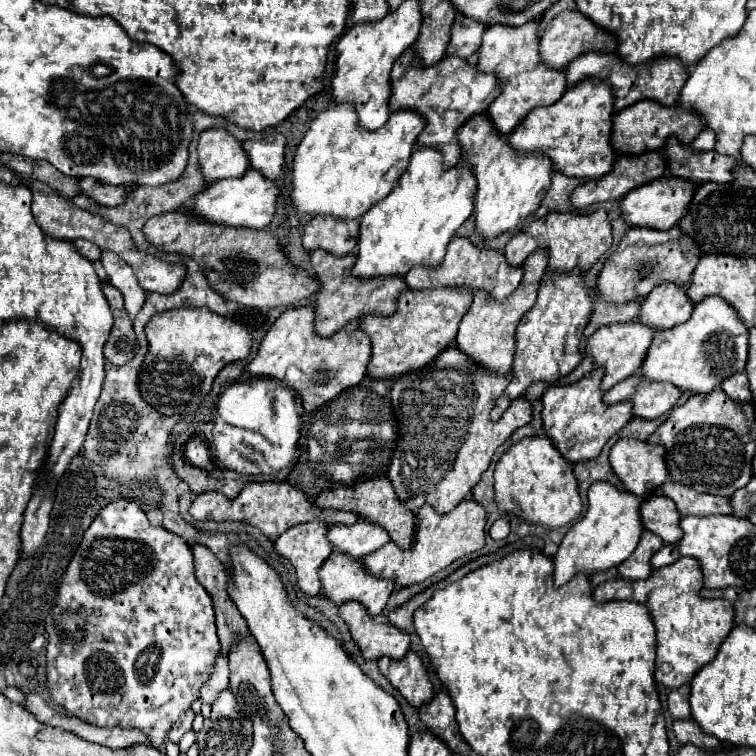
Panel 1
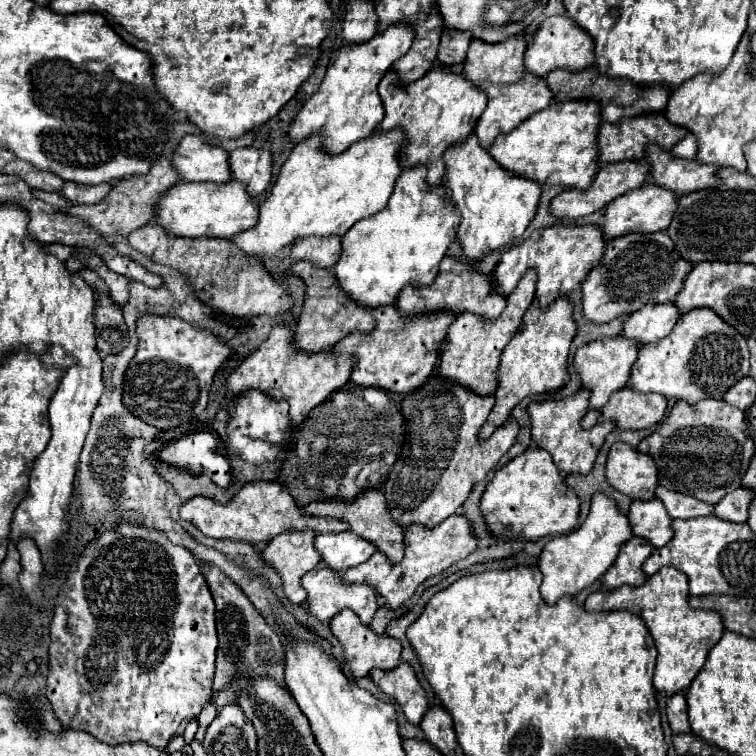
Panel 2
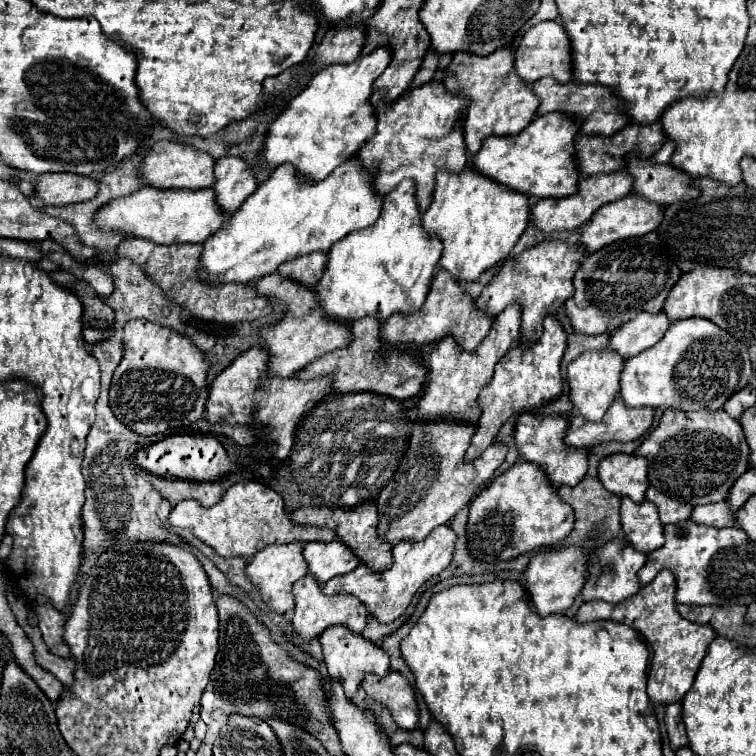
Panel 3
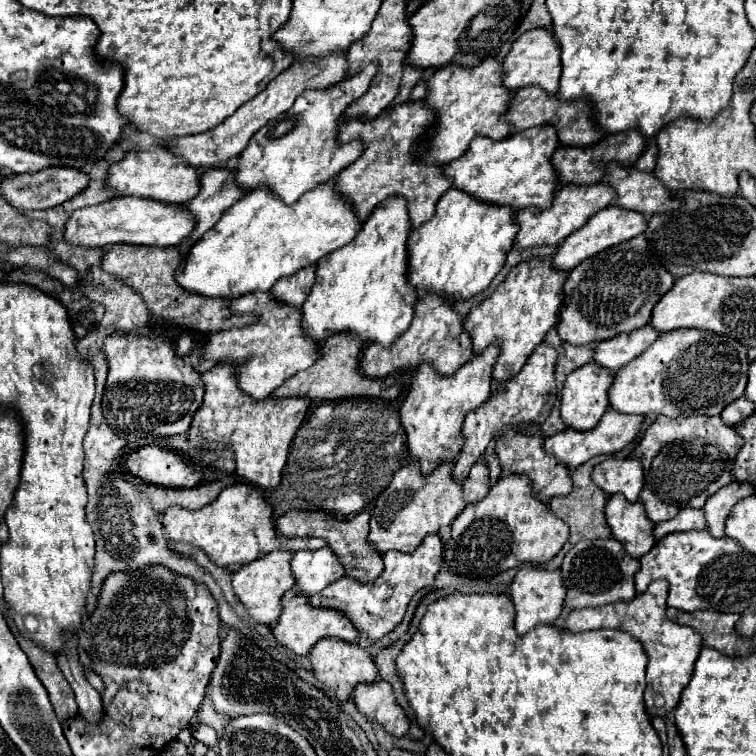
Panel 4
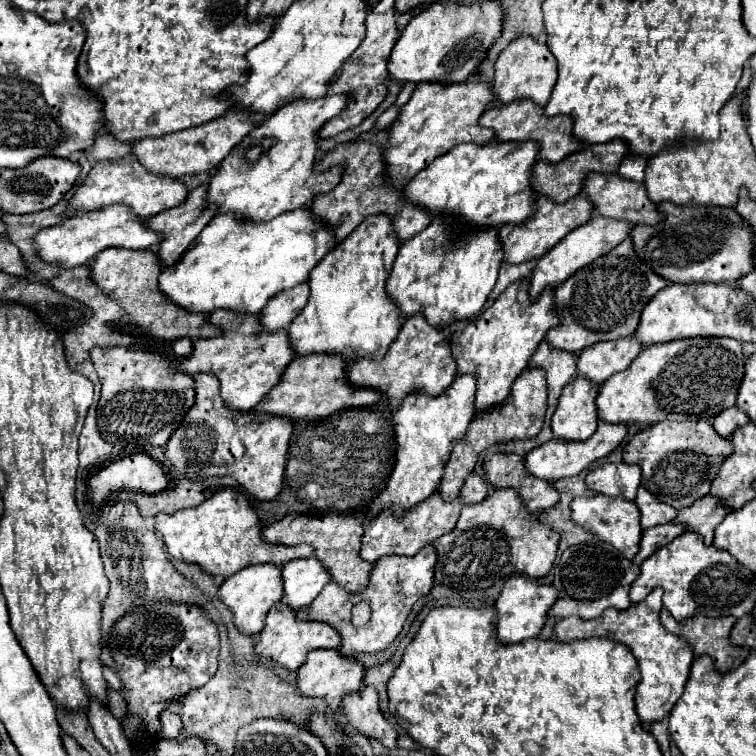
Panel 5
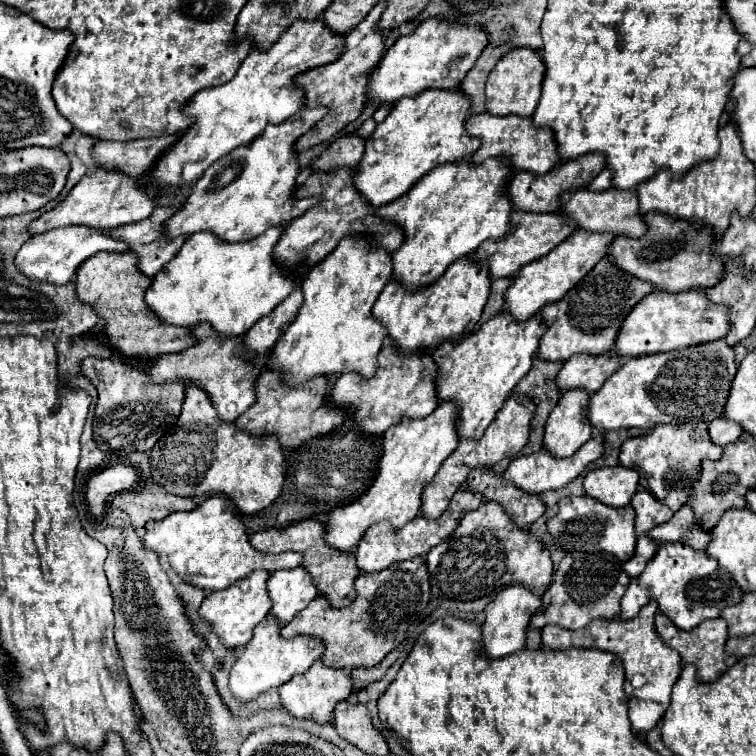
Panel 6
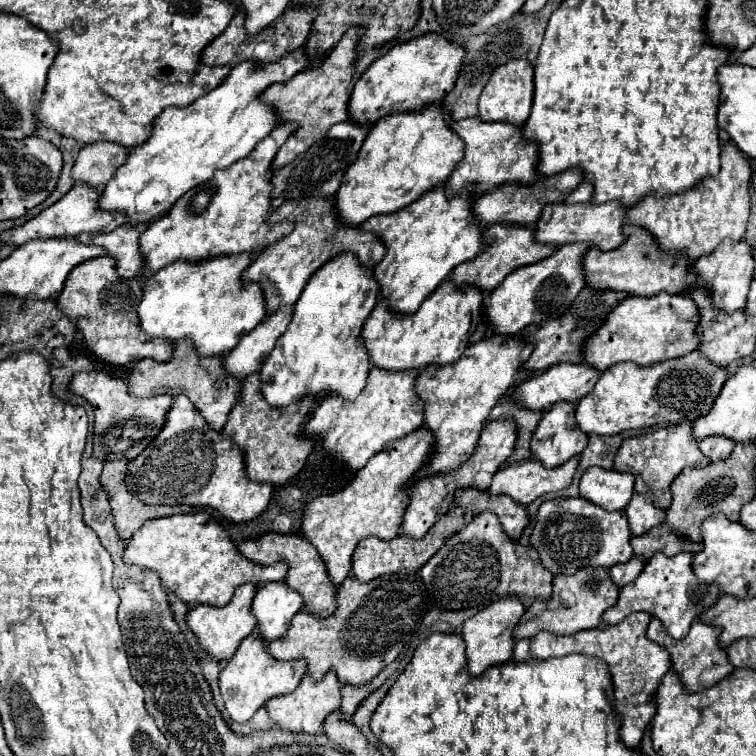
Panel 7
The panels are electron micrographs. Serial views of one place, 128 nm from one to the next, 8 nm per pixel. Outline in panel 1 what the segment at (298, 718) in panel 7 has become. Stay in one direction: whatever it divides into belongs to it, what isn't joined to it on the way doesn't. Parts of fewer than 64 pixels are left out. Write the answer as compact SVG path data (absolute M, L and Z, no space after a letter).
M348 602L348 604L342 604L340 606L340 616L344 618L344 622L348 624L348 630L354 638L354 642L358 644L360 648L360 654L364 660L380 660L384 656L388 656L390 660L402 660L404 654L408 652L408 646L410 646L410 636L404 634L402 630L394 628L392 624L384 622L384 620L374 620L368 616L368 612L364 612L364 606L362 604L356 604L356 602Z

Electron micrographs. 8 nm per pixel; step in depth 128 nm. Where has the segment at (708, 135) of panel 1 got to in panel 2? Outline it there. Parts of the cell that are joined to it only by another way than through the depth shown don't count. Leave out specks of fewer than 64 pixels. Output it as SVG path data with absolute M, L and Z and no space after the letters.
M692 136L682 138L682 140L670 150L670 154L676 156L676 158L688 158L688 160L692 160L692 156L696 156L696 140L692 140Z

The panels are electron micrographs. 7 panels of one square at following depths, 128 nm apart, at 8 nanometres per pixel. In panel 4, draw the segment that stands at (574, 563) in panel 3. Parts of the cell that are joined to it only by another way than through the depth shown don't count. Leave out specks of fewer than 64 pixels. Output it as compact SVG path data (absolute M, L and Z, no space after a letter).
M524 564L524 566L520 566L514 582L508 586L508 596L510 596L514 610L516 610L514 628L520 636L524 636L532 628L536 628L538 624L552 624L560 616L562 602L564 602L564 596L566 596L566 588L560 580L560 570L548 572L544 568Z

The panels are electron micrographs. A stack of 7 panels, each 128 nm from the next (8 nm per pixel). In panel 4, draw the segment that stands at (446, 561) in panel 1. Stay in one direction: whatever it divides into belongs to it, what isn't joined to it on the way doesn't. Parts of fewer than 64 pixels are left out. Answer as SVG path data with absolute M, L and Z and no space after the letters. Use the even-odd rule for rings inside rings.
M426 536L422 540L422 544L410 552L410 554L402 554L402 552L386 552L384 558L384 572L380 574L380 578L372 584L362 584L358 580L352 580L348 576L342 576L340 580L328 584L320 594L310 598L310 606L316 608L328 608L328 610L336 610L342 612L344 616L350 618L350 622L354 624L354 628L358 630L358 634L368 636L372 642L378 642L380 638L384 638L386 634L390 634L404 618L408 602L412 600L412 596L426 588L432 586L440 566L442 566L442 540L440 536ZM386 588L390 588L390 596L386 598L384 592Z

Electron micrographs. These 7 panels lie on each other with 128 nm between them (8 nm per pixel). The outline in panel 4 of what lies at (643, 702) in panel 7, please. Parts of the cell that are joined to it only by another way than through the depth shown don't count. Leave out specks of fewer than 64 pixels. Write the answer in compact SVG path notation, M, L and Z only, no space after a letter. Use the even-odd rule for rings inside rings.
M656 580L648 586L648 590L644 594L638 594L630 602L616 602L616 604L608 604L604 608L572 610L566 618L566 624L564 624L564 628L568 632L614 628L614 630L624 630L640 640L640 644L644 646L644 652L648 656L648 666L646 666L648 690L644 692L644 704L652 716L668 716L676 708L684 686L690 682L694 662L696 662L700 648L702 648L696 632L692 632L690 628L672 624L666 618L666 596L668 596L668 584L664 580ZM658 696L666 698L664 708L654 706Z

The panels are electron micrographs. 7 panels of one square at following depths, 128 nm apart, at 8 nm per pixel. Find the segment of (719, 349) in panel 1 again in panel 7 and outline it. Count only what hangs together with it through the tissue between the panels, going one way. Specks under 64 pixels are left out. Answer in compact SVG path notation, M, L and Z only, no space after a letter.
M696 352L652 366L632 362L614 364L608 372L600 374L594 390L576 404L576 424L584 434L612 436L624 430L696 420L708 412L726 380L728 372L718 372L708 360L700 360Z

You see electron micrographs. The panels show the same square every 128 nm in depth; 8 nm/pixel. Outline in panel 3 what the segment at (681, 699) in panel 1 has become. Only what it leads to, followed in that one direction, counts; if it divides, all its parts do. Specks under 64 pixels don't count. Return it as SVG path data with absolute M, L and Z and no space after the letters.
M674 702L666 708L666 730L668 730L668 738L670 738L670 748L676 752L678 748L688 746L688 738L684 736L684 724L682 724L682 710L680 710L680 702Z

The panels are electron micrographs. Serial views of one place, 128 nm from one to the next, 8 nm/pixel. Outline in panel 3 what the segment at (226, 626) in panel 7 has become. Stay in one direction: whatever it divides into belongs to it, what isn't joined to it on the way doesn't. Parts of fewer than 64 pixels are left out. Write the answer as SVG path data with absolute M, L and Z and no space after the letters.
M296 542L284 544L284 546L278 546L278 544L266 546L246 566L248 580L258 588L258 592L260 592L262 600L266 602L266 606L272 612L278 612L278 614L286 614L288 610L292 610L292 604L294 604L292 586L304 574L306 574L306 568L304 568L304 558L302 558L302 544L296 544Z

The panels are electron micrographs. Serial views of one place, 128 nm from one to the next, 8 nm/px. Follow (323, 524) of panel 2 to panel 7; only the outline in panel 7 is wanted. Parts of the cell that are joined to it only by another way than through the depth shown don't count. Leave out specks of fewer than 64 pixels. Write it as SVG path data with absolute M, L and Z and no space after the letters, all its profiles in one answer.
M192 512L192 514L178 514L170 518L158 518L146 522L126 546L122 554L124 564L138 566L142 570L152 570L158 574L162 586L172 592L182 602L196 606L224 606L230 602L234 590L240 584L270 584L280 582L286 576L286 564L262 566L244 560L236 552L228 532L206 512Z

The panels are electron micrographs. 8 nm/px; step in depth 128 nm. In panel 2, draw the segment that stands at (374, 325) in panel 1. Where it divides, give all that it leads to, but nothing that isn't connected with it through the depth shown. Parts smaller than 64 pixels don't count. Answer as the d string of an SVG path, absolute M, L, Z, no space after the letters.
M396 306L374 308L374 330L368 334L352 332L340 340L332 352L350 354L356 366L352 368L350 382L364 388L380 388L396 394L410 394L418 390L436 366L448 324L456 316L432 316L432 320L396 320Z

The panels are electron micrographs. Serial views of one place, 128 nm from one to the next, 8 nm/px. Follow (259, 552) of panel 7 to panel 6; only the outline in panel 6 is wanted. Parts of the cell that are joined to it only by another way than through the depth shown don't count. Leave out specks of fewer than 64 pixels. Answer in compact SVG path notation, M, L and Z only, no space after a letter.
M302 520L294 526L286 528L270 528L264 532L256 532L250 536L250 544L254 550L264 554L280 554L280 552L298 552L302 554L302 568L312 576L314 586L318 588L318 594L324 596L332 608L344 608L354 600L354 580L360 574L356 568L354 552L352 556L344 556L344 552L336 552L334 548L328 548L324 544L324 524L318 520Z

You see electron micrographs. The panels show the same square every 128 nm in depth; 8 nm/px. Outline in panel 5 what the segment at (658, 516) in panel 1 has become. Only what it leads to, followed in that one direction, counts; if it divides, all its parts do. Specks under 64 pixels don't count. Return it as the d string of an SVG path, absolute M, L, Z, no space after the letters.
M592 496L592 498L574 498L570 504L572 510L572 522L580 528L588 528L594 536L598 536L602 542L612 544L618 548L628 560L632 560L640 548L640 538L642 538L642 528L640 528L640 510L636 508L634 502L628 500L618 500L618 498L608 498L608 496Z

